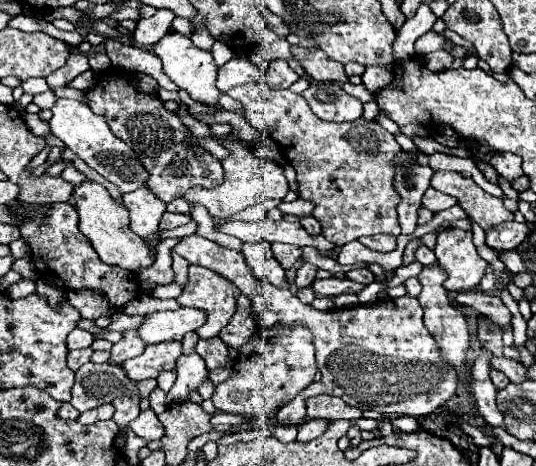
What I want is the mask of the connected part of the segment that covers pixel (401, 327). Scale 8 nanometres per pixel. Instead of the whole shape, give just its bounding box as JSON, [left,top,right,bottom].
[174,234,456,424]

